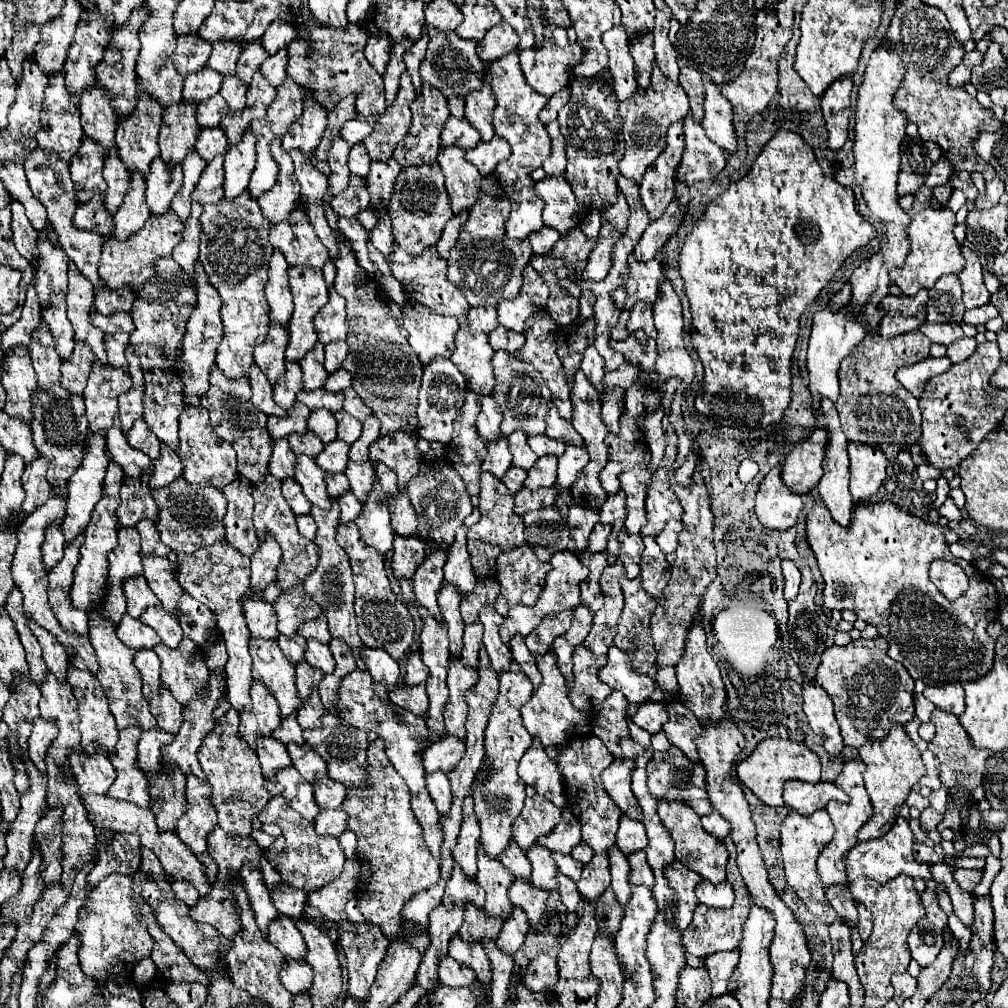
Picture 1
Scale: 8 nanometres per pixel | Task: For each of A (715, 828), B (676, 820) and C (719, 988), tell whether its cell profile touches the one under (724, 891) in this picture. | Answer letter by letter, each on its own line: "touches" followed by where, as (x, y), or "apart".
A: apart
B: touches (713, 883)
C: apart

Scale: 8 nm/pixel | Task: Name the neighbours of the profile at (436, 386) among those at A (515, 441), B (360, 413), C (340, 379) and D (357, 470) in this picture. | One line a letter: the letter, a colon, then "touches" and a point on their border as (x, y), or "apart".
A: apart
B: apart
C: apart
D: apart

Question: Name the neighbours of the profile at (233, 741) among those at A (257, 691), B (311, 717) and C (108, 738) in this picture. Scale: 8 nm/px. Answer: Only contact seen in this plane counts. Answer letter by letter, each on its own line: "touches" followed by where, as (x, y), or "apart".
A: touches (242, 735)
B: apart
C: apart

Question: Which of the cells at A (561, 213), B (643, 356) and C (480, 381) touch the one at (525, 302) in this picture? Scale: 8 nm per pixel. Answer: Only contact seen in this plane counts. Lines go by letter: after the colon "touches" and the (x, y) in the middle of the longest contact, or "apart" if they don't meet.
A: apart
B: apart
C: touches (497, 316)

